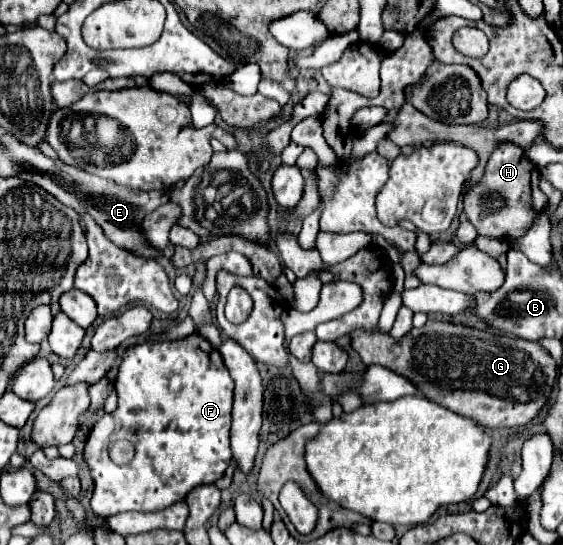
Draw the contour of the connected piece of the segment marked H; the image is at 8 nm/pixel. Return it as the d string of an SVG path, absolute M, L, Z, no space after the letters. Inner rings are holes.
M499 143L495 151L491 153L485 173L467 189L463 195L463 211L467 219L475 225L477 233L481 237L491 237L491 239L501 239L501 241L517 241L523 237L529 227L533 225L535 217L547 207L547 195L539 189L539 169L527 159L525 149L515 145L515 143ZM497 191L499 195L505 197L505 207L495 211L489 217L481 217L481 195Z

